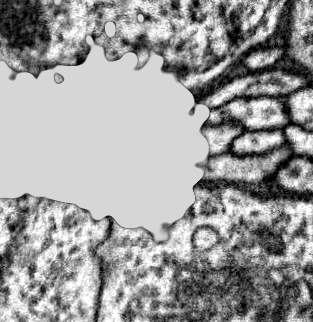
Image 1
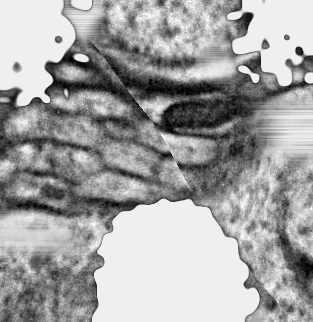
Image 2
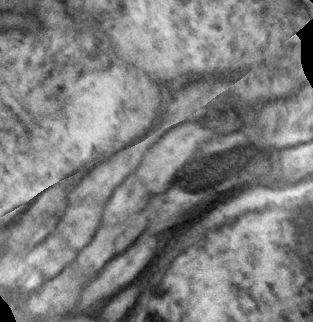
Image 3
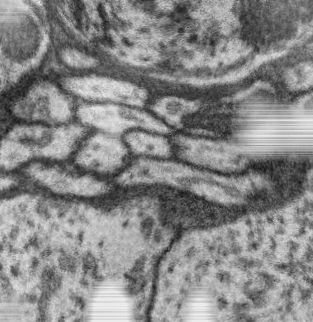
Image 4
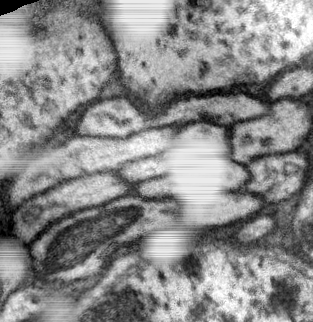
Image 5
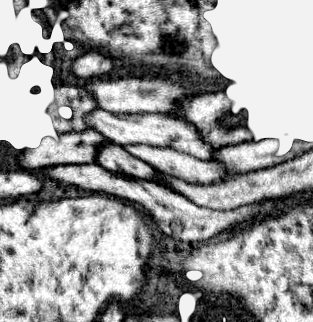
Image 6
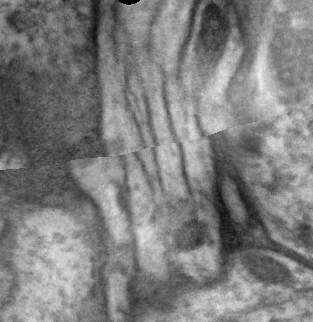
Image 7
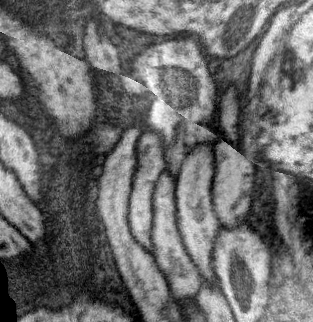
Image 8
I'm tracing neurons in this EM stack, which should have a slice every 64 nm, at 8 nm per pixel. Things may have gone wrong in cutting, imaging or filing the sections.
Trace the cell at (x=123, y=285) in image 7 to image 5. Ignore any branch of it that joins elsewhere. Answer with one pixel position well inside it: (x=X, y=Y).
(x=290, y=84)

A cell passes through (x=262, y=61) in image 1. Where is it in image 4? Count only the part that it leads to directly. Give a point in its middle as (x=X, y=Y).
(x=76, y=61)

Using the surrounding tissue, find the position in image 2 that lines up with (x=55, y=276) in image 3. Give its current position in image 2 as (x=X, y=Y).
(x=47, y=139)

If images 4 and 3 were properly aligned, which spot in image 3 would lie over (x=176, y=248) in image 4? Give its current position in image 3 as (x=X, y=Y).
(x=129, y=62)

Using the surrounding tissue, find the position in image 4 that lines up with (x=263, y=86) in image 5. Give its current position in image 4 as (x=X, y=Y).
(x=33, y=189)

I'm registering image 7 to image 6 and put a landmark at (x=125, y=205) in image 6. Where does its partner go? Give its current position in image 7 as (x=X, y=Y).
(x=92, y=215)

